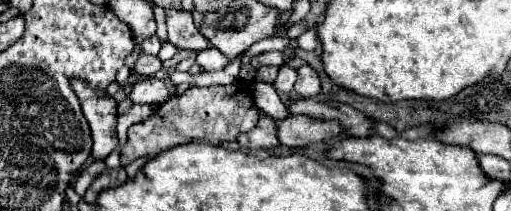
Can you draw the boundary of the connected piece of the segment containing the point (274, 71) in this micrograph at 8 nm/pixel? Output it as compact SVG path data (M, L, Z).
M266 66L256 71L255 79L257 81L273 83L278 75L280 66Z

